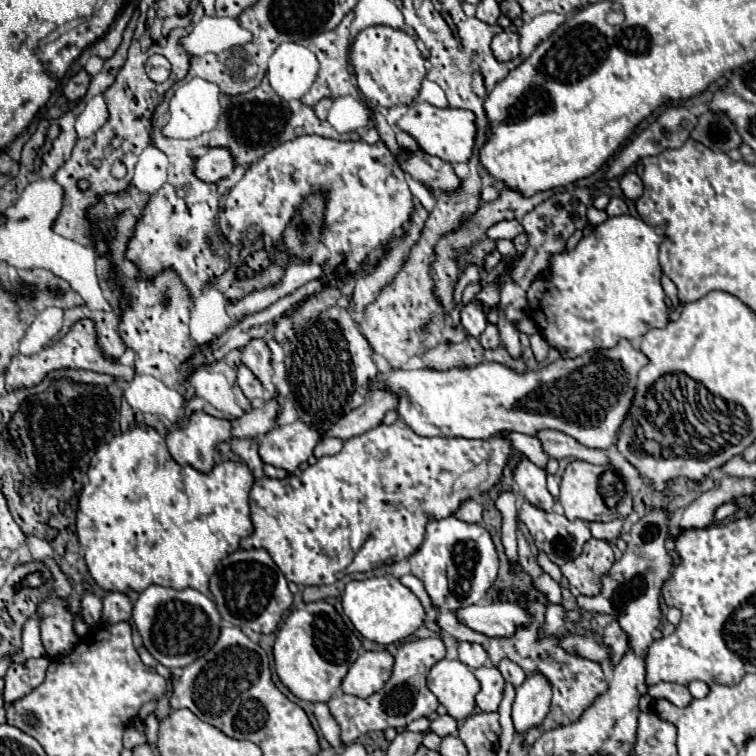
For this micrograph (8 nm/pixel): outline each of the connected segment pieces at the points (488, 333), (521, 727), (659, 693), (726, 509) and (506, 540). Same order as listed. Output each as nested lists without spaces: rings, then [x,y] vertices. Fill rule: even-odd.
[[[496,324],[486,326],[486,330],[480,334],[480,342],[484,348],[496,348],[500,344],[500,334],[496,330]]]
[[[532,674],[516,690],[516,700],[512,706],[512,722],[516,732],[524,734],[532,728],[540,728],[550,710],[552,690],[542,674]]]
[[[658,682],[656,686],[650,686],[648,694],[654,700],[664,698],[664,700],[672,702],[674,706],[688,706],[694,700],[686,686],[682,686],[682,684],[668,684],[668,682]]]
[[[726,502],[726,504],[722,504],[722,506],[714,512],[714,522],[722,522],[722,520],[726,520],[728,516],[736,514],[738,508],[740,508],[740,506],[738,506],[736,502]]]
[[[504,492],[496,500],[496,508],[502,512],[502,544],[506,548],[506,554],[512,564],[516,564],[516,506],[514,506],[514,494]]]

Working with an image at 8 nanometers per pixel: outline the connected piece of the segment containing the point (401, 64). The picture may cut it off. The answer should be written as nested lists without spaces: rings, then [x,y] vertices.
[[[368,26],[356,34],[350,60],[356,72],[358,88],[370,100],[370,104],[380,108],[392,108],[394,104],[410,104],[418,92],[420,84],[426,76],[424,56],[416,46],[416,40],[402,30],[390,26]]]

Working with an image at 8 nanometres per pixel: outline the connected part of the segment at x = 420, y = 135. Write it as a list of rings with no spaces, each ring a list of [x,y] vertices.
[[[428,102],[410,104],[408,112],[398,120],[398,128],[414,136],[426,154],[438,156],[450,164],[468,162],[472,156],[472,148],[476,140],[476,116],[470,110],[436,108]]]

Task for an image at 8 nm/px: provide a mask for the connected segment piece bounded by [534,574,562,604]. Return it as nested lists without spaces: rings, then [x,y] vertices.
[[[542,574],[540,578],[536,578],[534,584],[536,584],[536,588],[544,594],[544,598],[546,598],[548,602],[554,602],[554,604],[556,604],[556,602],[562,600],[562,596],[560,596],[560,584],[554,582],[548,574]]]

